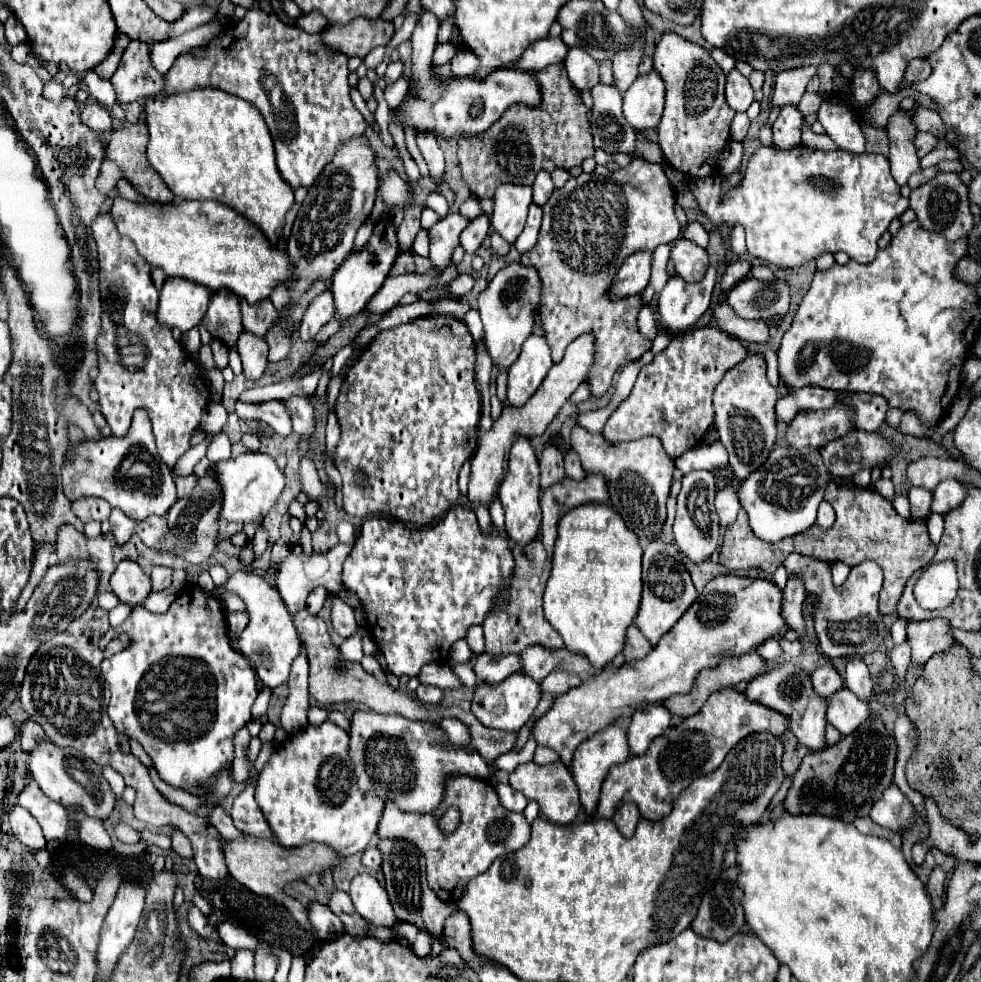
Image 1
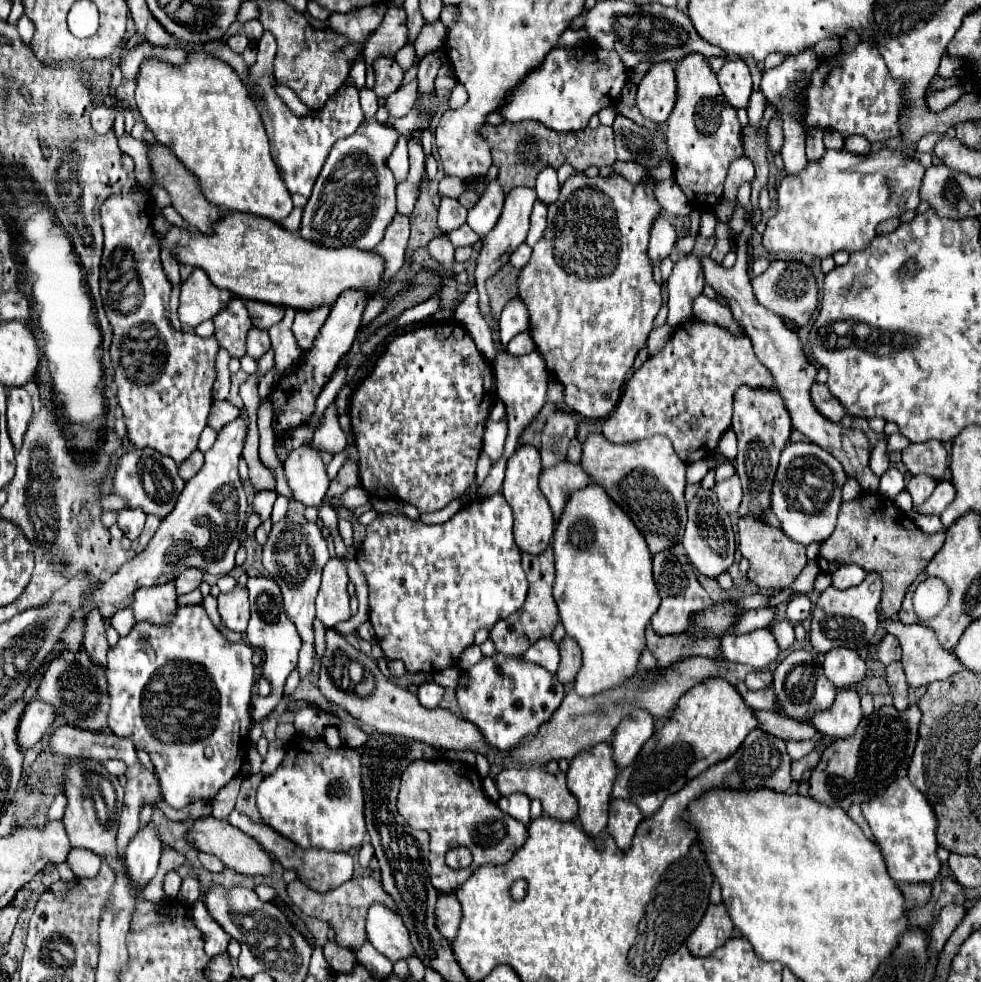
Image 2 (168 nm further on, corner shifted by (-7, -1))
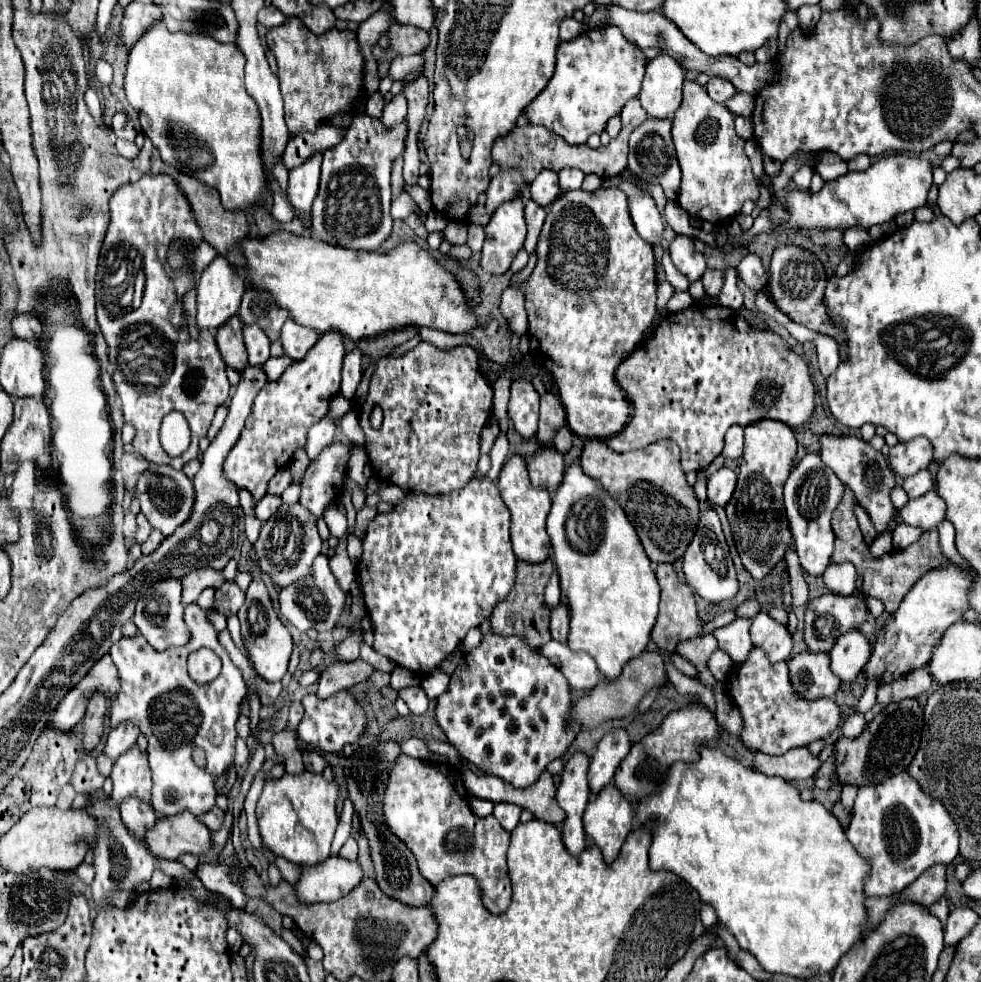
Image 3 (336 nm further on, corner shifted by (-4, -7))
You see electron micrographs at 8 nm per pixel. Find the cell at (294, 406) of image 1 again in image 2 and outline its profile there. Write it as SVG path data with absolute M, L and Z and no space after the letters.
M328 406L324 422L316 430L312 444L320 450L330 452L330 454L338 454L346 448L346 434L344 434L344 430L342 430L342 426L334 414L334 406Z

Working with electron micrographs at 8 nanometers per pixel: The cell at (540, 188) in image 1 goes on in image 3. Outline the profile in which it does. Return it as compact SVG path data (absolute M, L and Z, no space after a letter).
M543 170L533 182L531 182L531 198L547 208L557 196L559 196L559 182L557 182L557 174L553 170Z

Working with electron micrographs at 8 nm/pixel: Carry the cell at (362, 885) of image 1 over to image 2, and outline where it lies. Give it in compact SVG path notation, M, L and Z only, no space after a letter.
M374 904L368 910L366 932L368 932L370 944L386 958L390 958L390 962L408 960L414 954L414 948L410 944L410 936L402 918L382 904Z

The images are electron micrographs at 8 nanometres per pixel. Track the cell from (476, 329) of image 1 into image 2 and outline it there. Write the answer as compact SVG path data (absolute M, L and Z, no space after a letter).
M488 422L486 434L484 434L484 452L490 456L492 462L496 462L502 456L504 440L508 434L508 422Z

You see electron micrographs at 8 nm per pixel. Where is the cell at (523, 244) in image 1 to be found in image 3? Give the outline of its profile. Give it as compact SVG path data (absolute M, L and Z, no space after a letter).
M527 200L525 204L525 220L527 220L527 240L525 240L525 250L531 254L537 246L537 238L539 238L539 232L543 228L543 222L545 222L545 210L535 204L533 200Z

